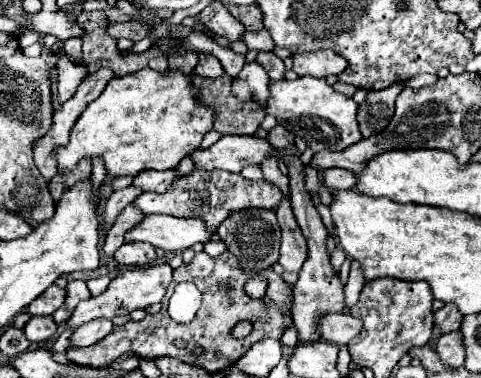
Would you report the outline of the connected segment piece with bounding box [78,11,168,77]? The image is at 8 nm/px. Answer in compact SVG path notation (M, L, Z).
M82 11L80 15L78 15L78 23L86 29L86 35L82 37L82 53L84 53L84 59L88 59L88 69L90 69L90 73L94 73L98 67L110 67L110 69L114 69L114 73L118 75L118 77L122 77L122 75L128 75L128 73L134 73L134 71L138 71L138 69L142 69L142 67L152 67L152 69L156 69L156 71L164 71L164 69L168 69L168 57L160 51L160 49L156 49L156 47L150 47L148 51L144 51L144 53L132 53L132 55L120 55L118 53L118 47L116 47L116 39L112 39L110 35L108 35L108 31L106 31L106 27L108 27L108 19L106 19L106 13L102 13L102 11L92 11L92 13L86 13L86 11Z

